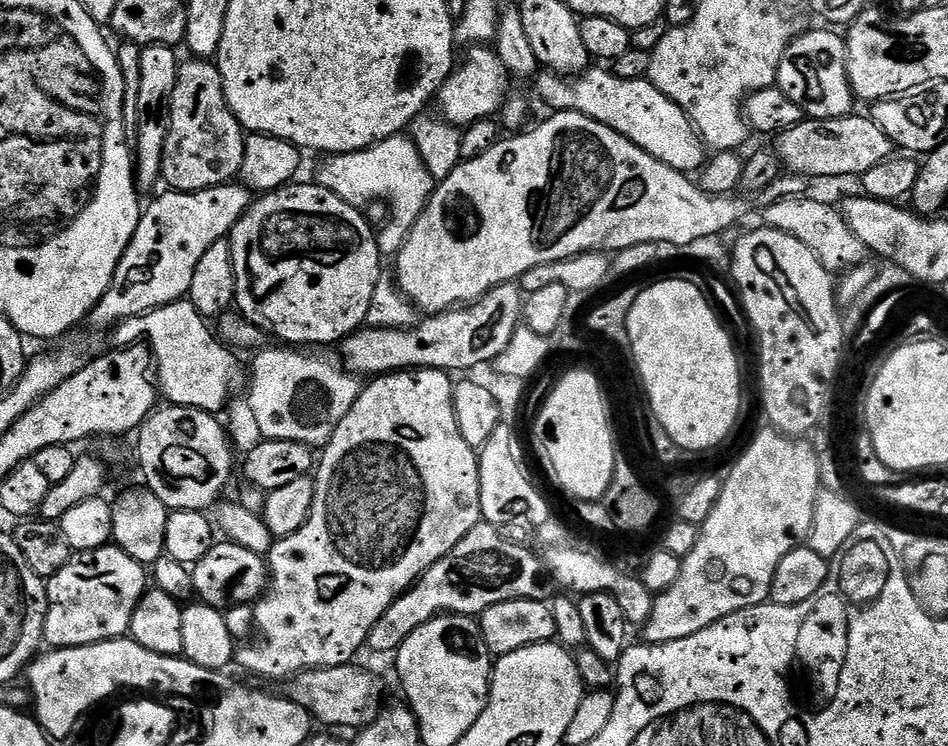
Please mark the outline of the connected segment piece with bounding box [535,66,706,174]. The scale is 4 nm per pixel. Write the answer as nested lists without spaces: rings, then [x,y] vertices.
[[[589,67],[587,72],[581,72],[575,78],[544,74],[535,81],[536,88],[541,98],[549,104],[549,109],[586,114],[594,118],[594,122],[610,126],[610,130],[622,134],[622,138],[634,142],[634,146],[646,150],[650,158],[658,158],[658,162],[685,174],[699,173],[706,163],[706,145],[682,106],[666,98],[666,94],[662,94],[662,90],[655,88],[647,78],[618,78],[615,71],[608,69],[607,72],[604,68],[607,67]]]

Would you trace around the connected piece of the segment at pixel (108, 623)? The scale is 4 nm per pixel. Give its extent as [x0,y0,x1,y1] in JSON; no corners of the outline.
[43,546,149,650]

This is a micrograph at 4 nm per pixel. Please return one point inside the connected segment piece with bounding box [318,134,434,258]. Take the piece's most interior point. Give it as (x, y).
(391, 172)

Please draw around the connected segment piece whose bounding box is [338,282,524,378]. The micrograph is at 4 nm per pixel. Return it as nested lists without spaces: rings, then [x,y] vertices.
[[[519,283],[500,284],[475,304],[421,319],[414,330],[361,327],[359,332],[352,333],[339,345],[339,359],[343,367],[357,378],[375,378],[417,368],[440,368],[449,374],[464,374],[467,368],[491,365],[492,360],[506,351],[516,328],[522,324],[523,307],[524,296]]]

